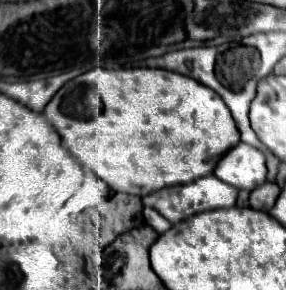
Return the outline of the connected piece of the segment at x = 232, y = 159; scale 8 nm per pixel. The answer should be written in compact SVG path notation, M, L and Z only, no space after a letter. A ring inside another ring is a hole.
M240 143L230 149L222 161L218 161L214 175L236 189L252 191L266 181L264 153L246 143Z

